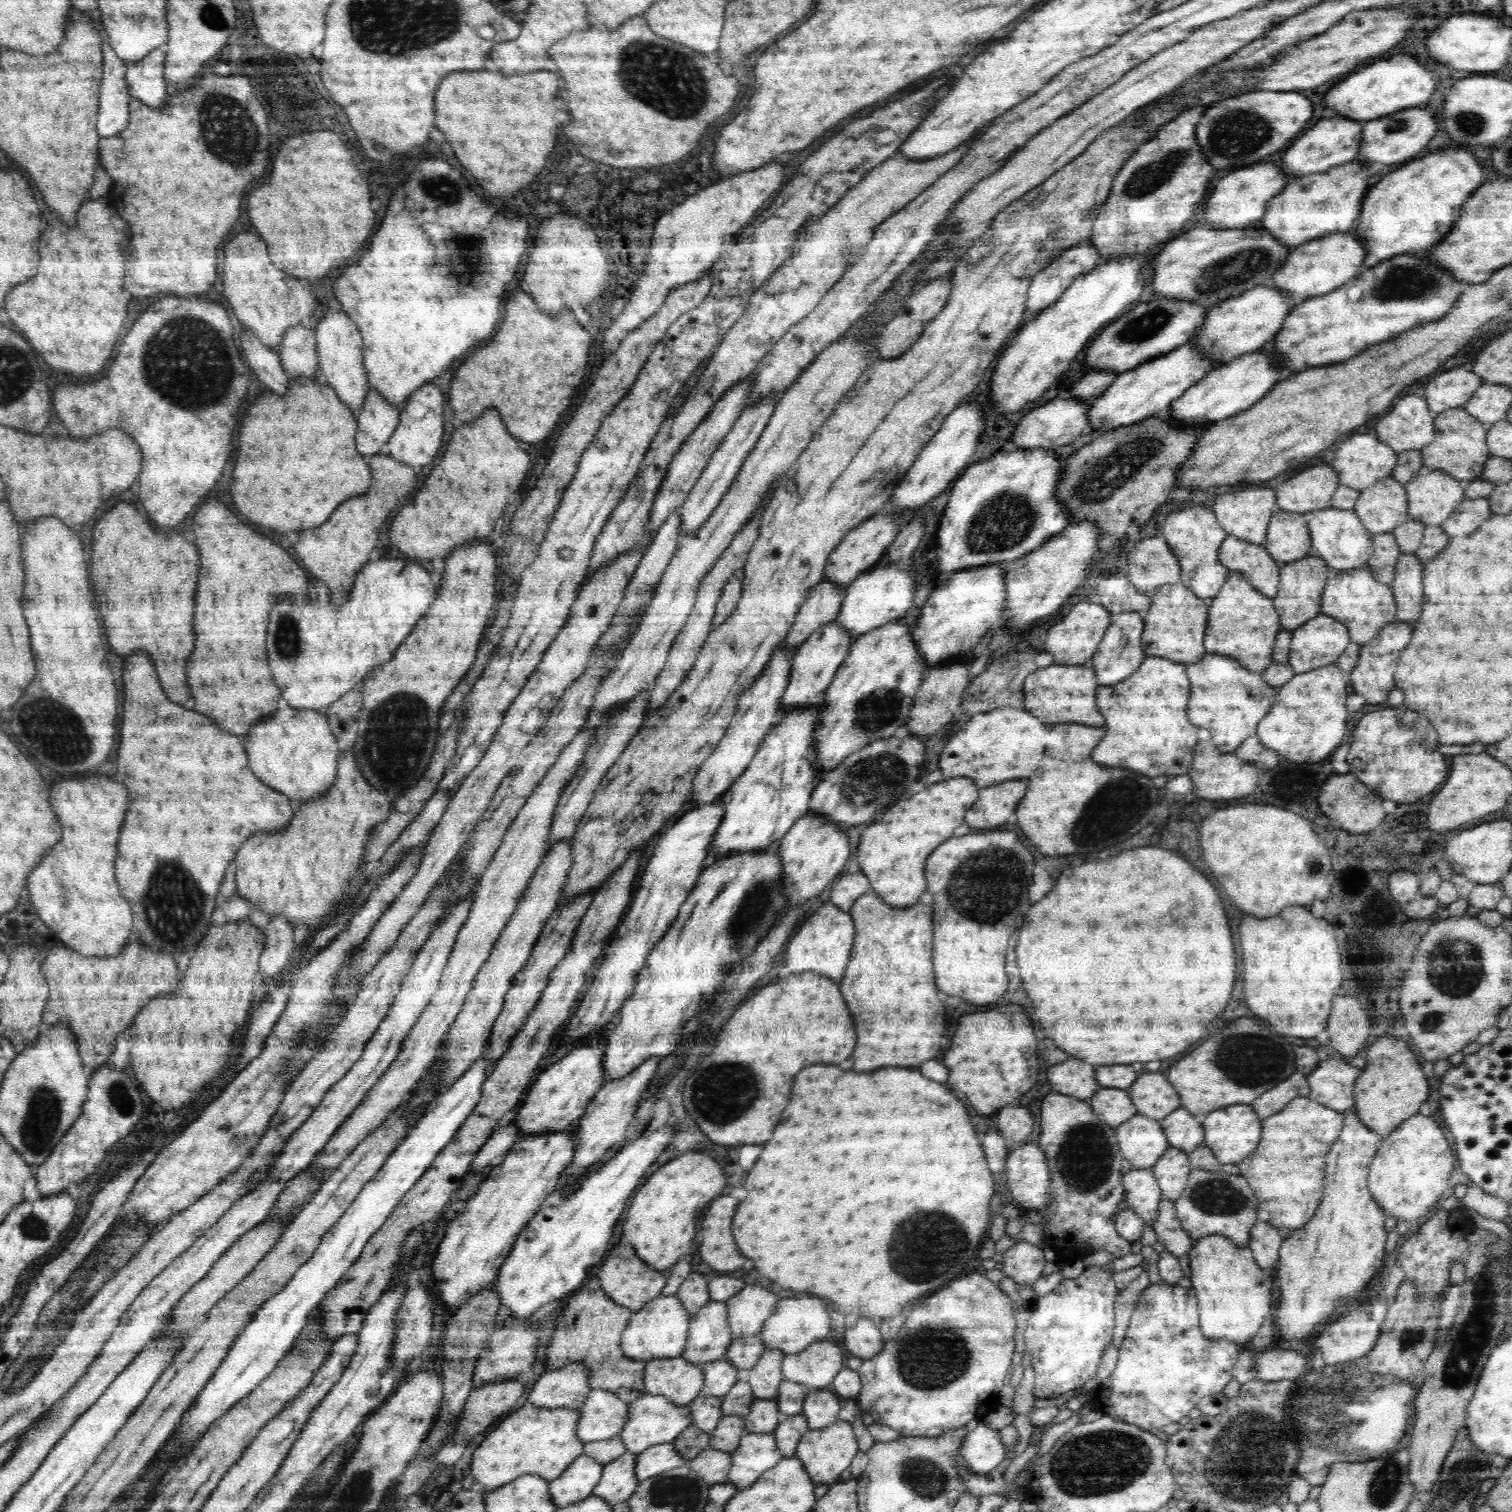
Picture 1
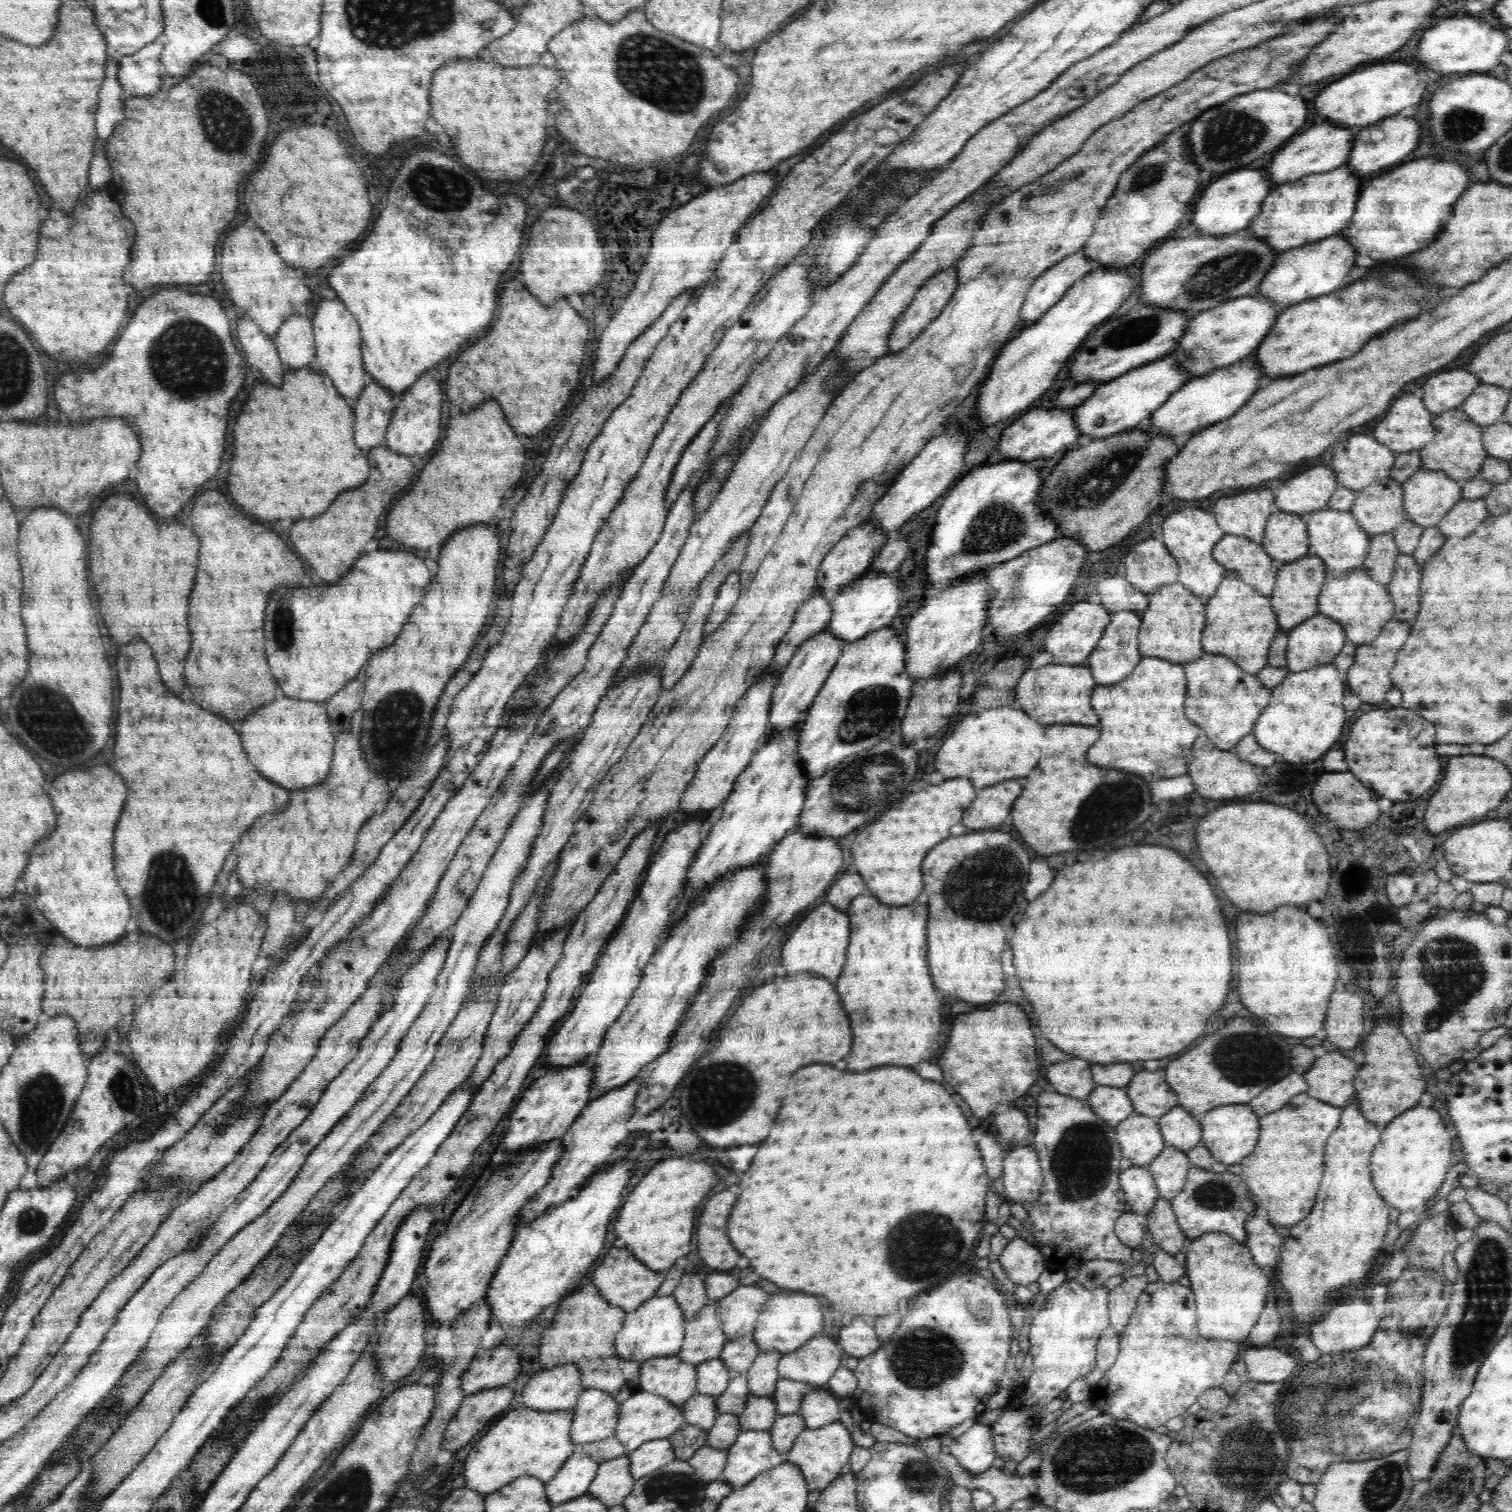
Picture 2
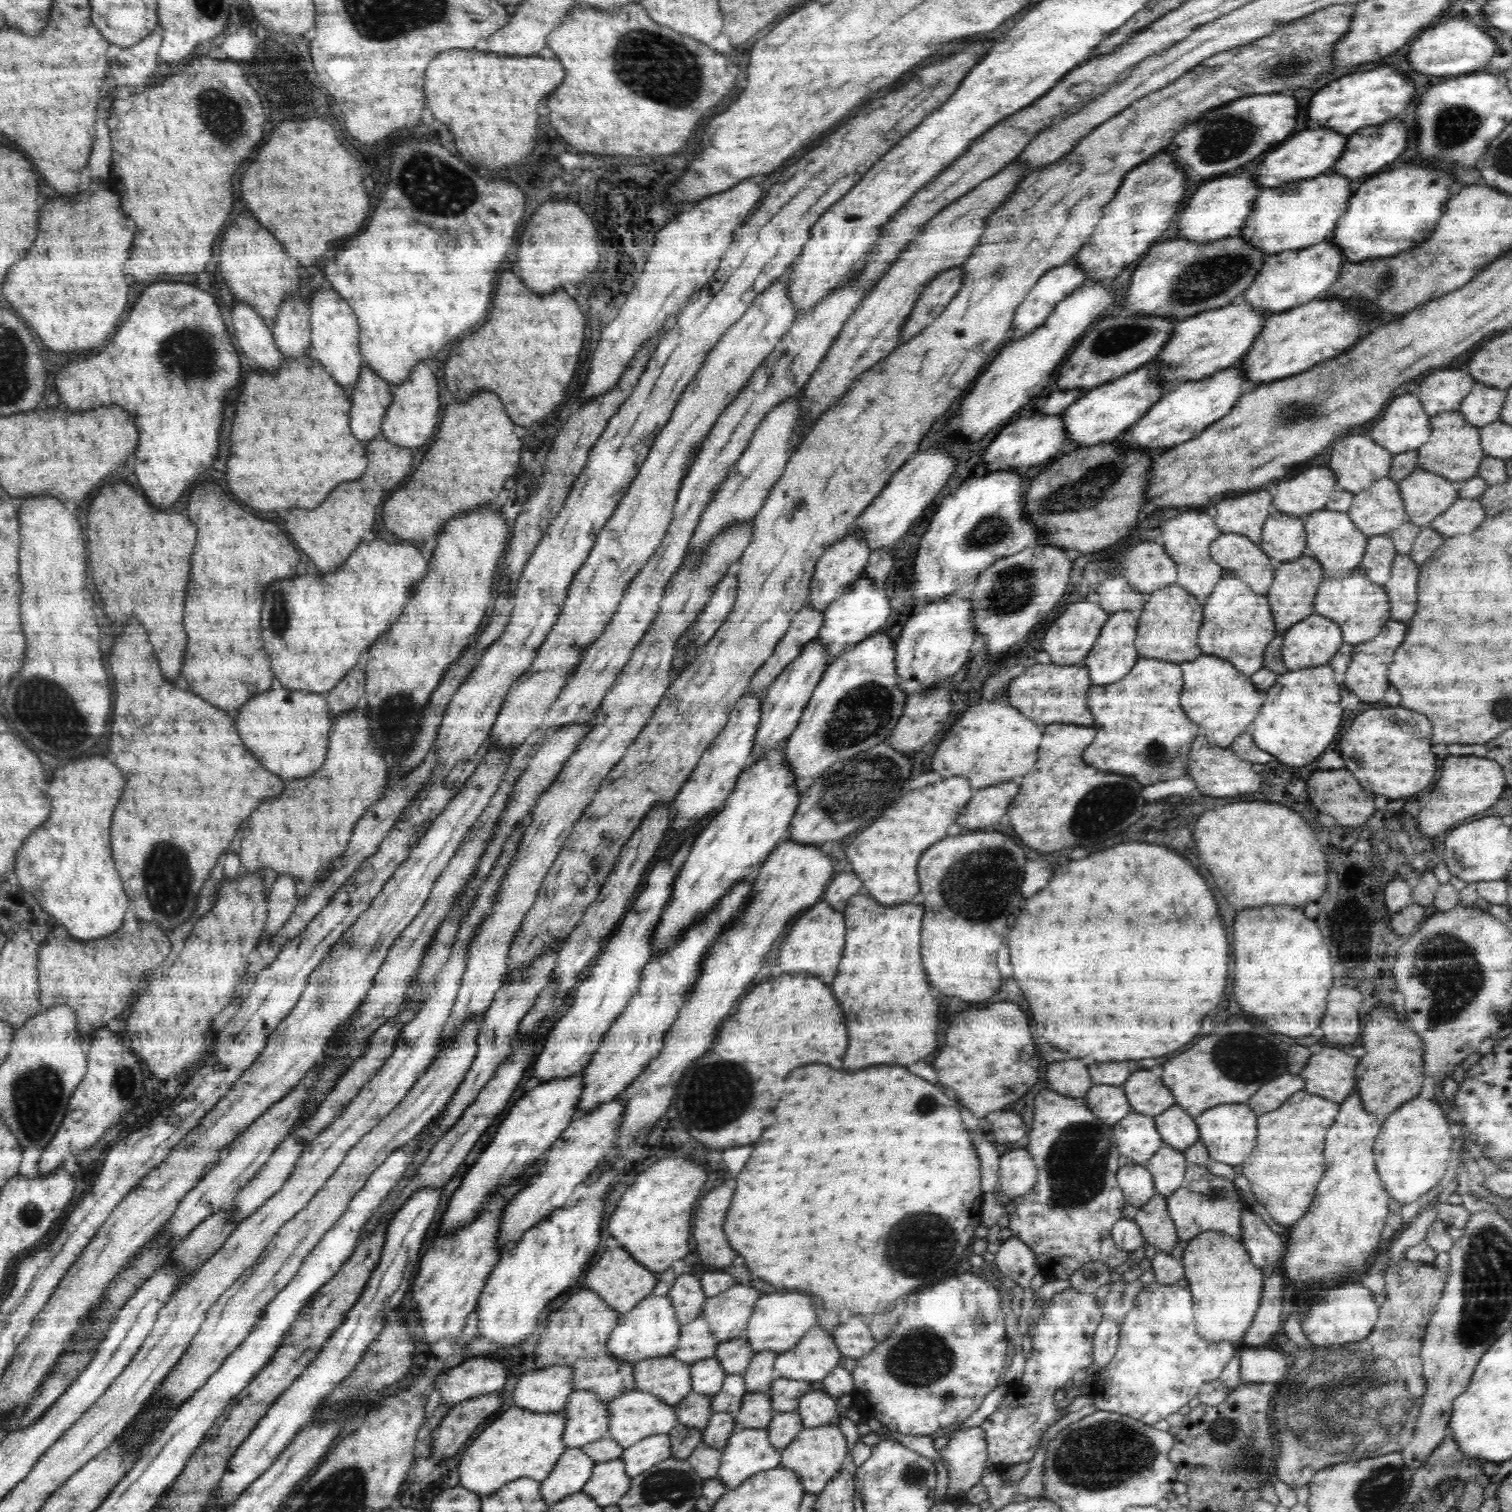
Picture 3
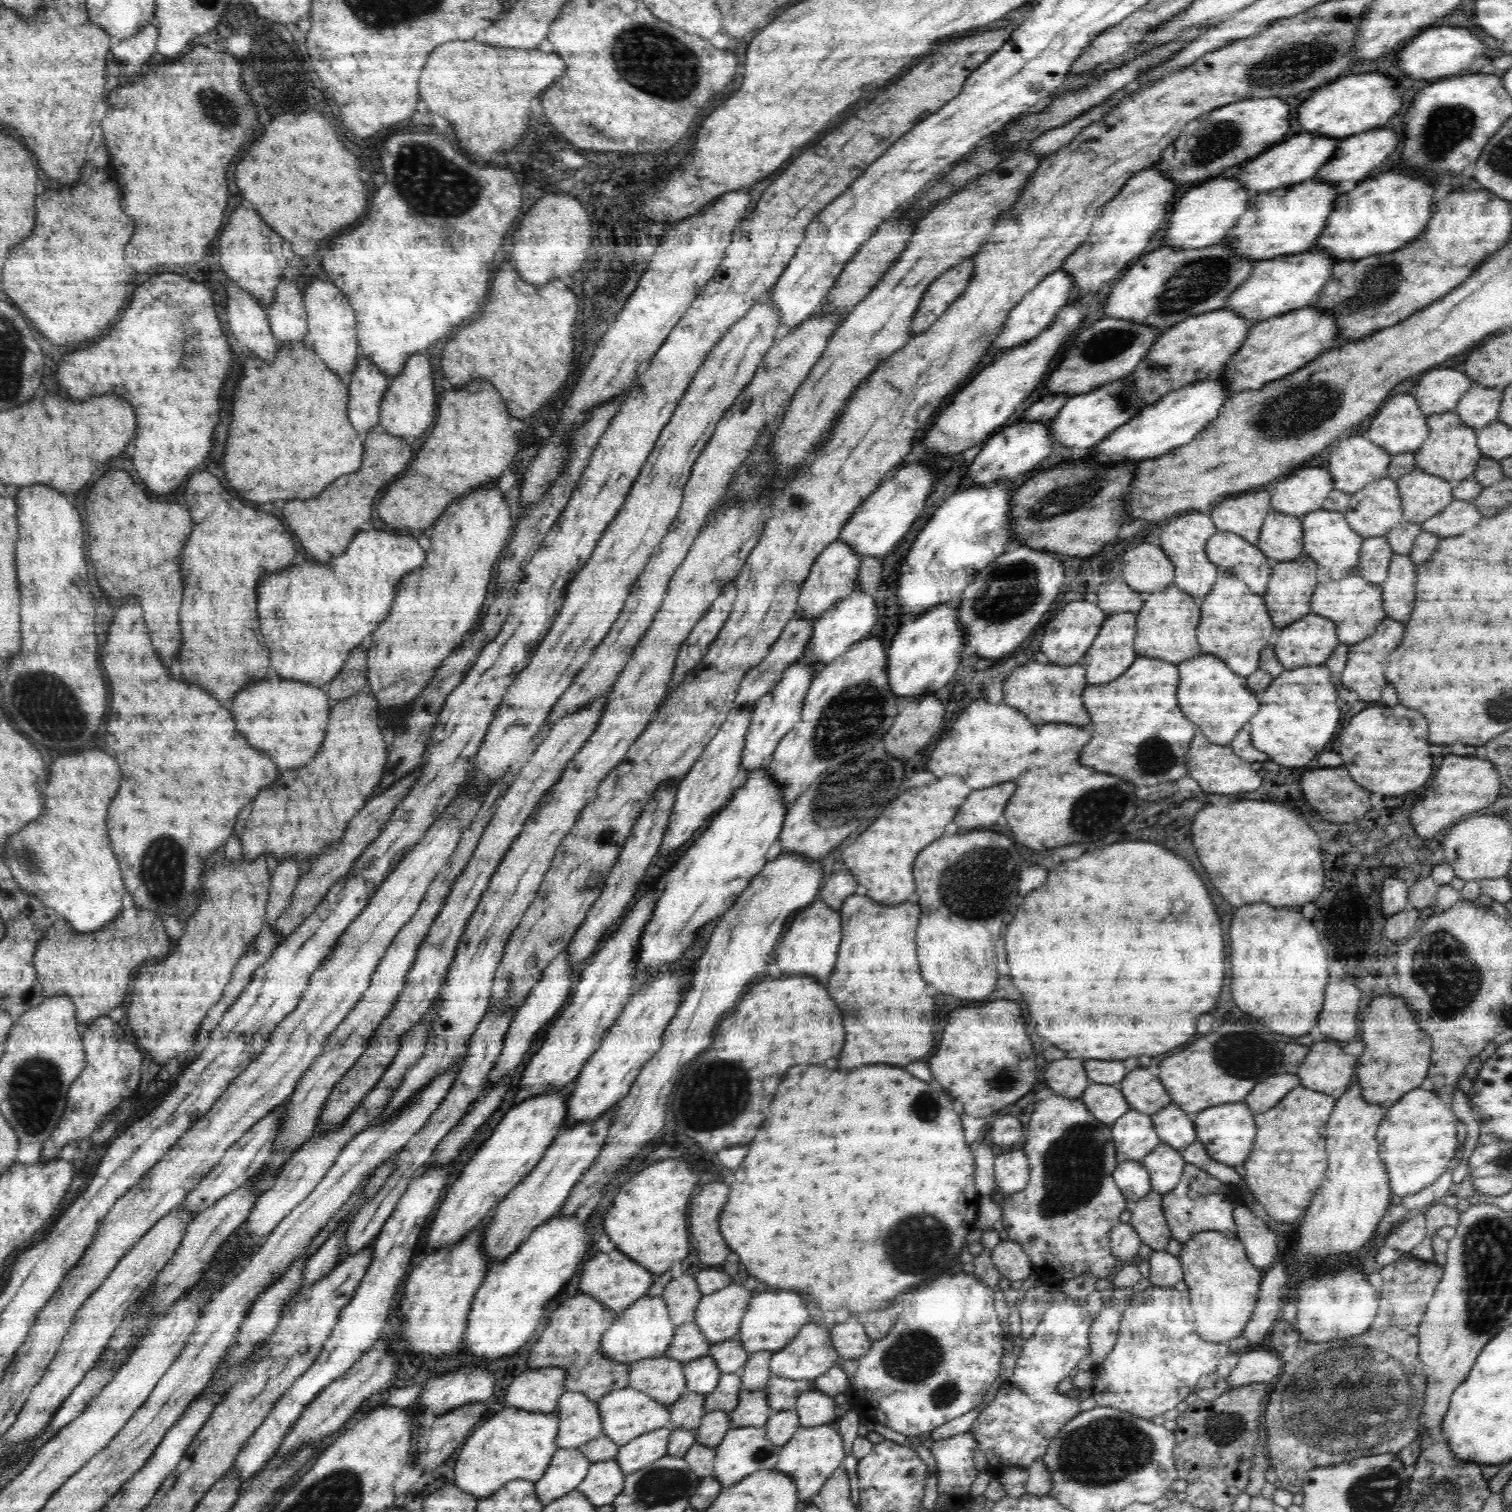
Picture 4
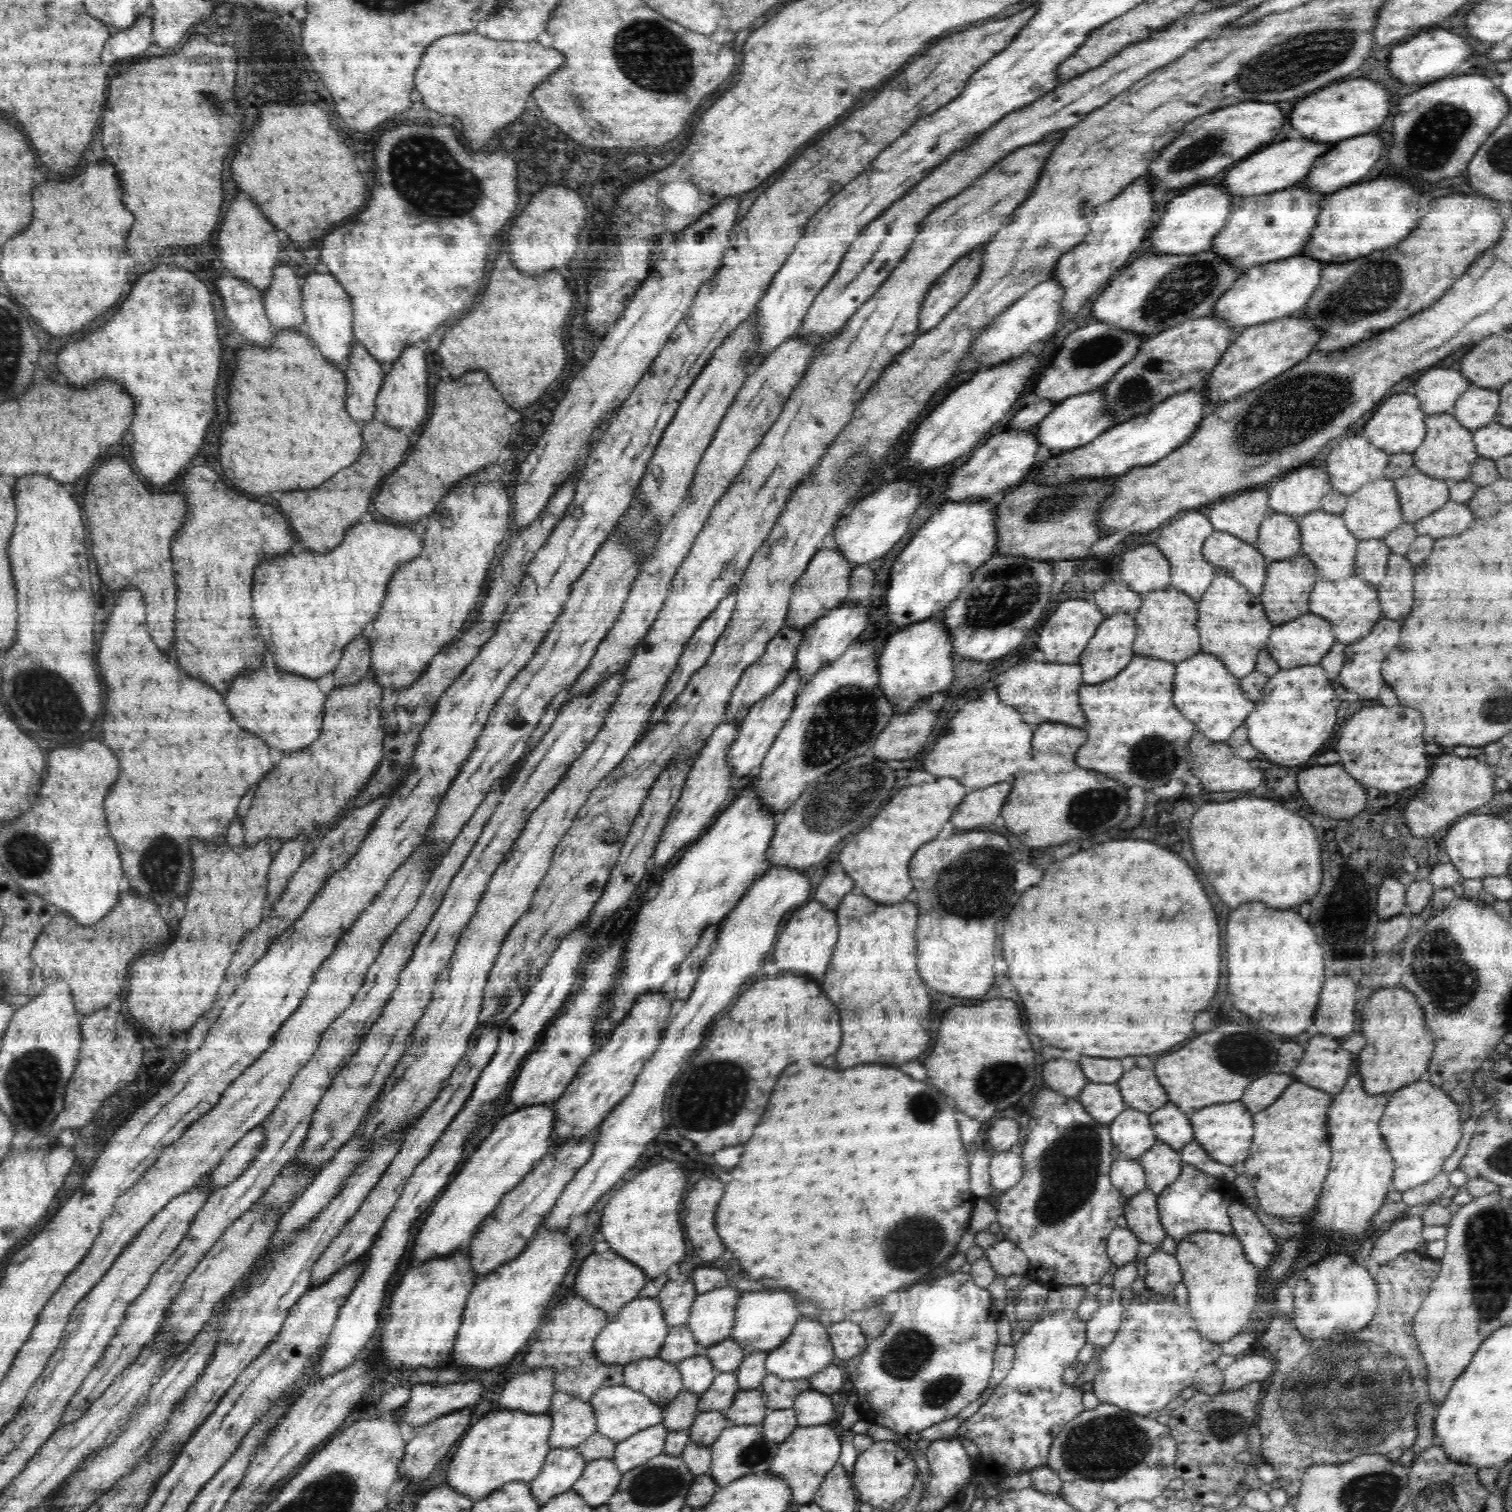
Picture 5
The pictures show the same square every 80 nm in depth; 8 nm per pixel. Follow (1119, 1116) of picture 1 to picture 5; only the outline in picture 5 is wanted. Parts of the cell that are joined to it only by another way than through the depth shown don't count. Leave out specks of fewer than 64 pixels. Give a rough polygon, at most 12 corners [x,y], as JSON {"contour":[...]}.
{"contour":[[1088,1084],[1078,1094],[1107,1125],[1128,1107],[1116,1084]]}

